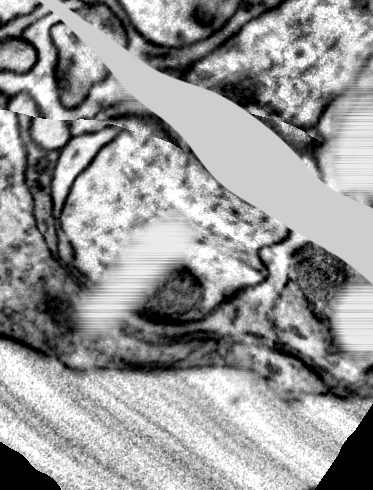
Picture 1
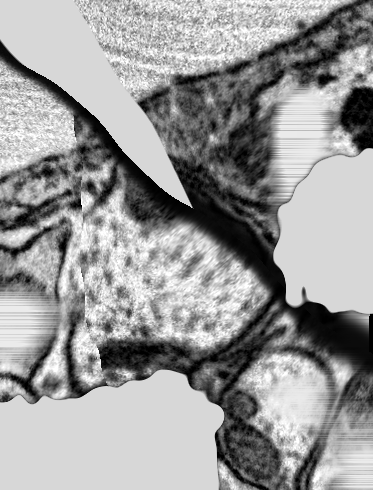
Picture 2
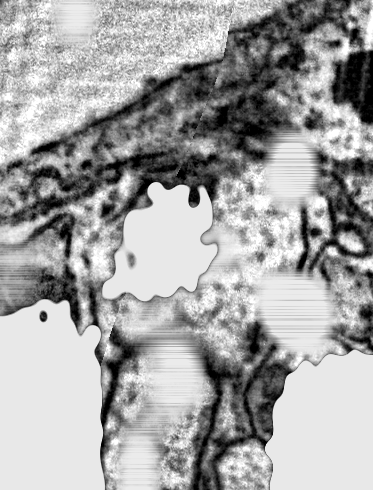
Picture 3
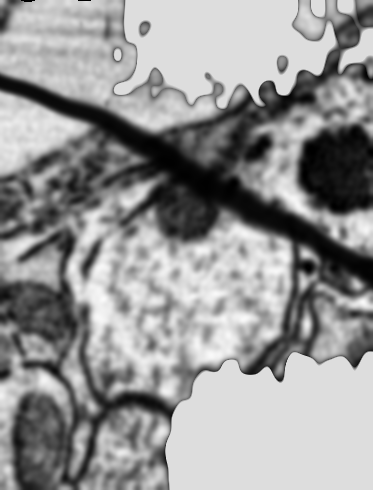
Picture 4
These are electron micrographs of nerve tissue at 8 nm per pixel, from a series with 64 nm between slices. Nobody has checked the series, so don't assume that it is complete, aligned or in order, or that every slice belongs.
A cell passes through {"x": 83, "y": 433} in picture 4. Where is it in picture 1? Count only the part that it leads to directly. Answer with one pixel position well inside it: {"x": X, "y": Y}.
{"x": 327, "y": 125}

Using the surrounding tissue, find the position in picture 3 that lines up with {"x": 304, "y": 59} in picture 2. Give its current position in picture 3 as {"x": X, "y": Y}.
{"x": 305, "y": 25}

